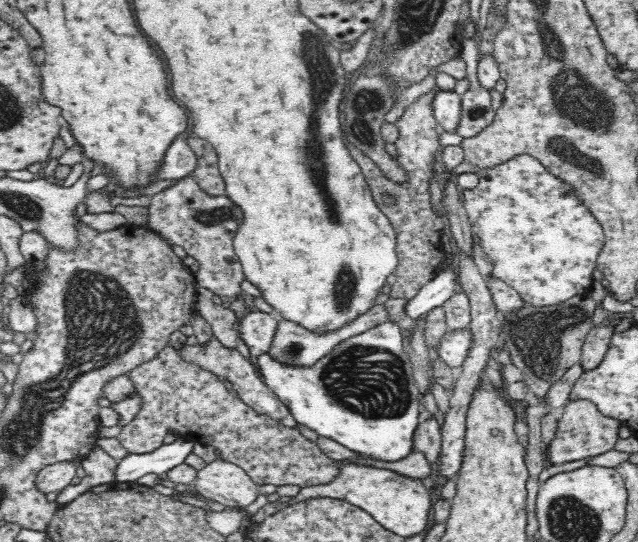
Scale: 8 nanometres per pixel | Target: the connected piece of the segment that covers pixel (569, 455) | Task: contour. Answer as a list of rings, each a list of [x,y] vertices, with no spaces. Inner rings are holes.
[[[576,399],[564,406],[562,419],[557,421],[556,437],[546,445],[545,455],[552,464],[562,464],[571,461],[592,458],[614,449],[620,439],[622,422],[602,415],[597,405],[587,400]]]

